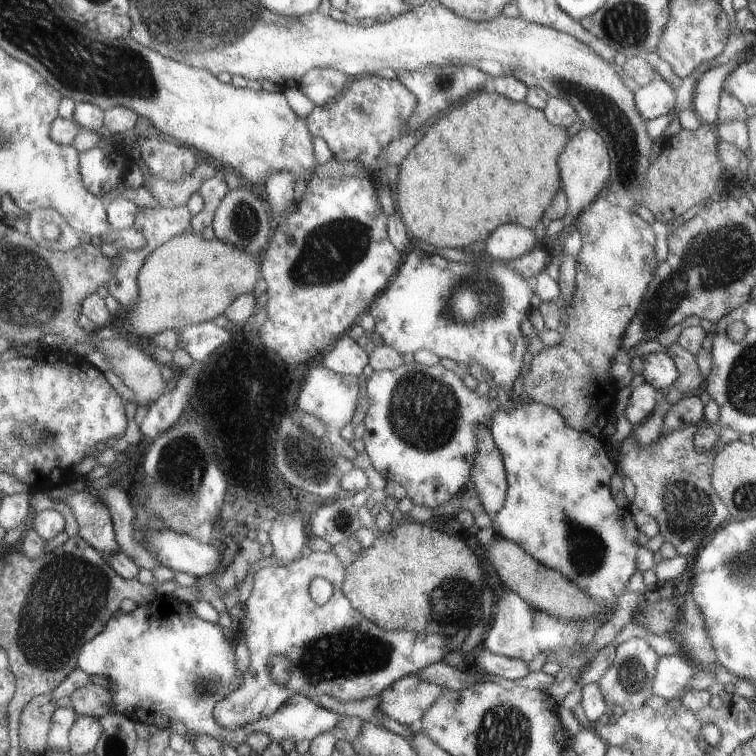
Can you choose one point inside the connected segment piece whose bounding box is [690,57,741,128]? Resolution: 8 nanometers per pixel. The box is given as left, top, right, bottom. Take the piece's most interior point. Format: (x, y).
(705, 94)

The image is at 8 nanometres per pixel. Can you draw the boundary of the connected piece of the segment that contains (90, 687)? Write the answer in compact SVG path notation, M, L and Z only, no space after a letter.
M89 683L71 696L71 707L79 715L91 715L97 718L111 713L111 692L105 686Z

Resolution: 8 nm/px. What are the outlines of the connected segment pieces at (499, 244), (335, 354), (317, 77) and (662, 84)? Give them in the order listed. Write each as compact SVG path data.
M505 224L493 230L493 234L483 242L482 254L507 262L529 252L537 245L533 229L517 224Z
M348 335L341 337L341 340L337 341L323 356L325 367L336 373L342 373L344 376L359 377L359 372L367 364L367 354Z
M313 68L301 79L300 90L303 91L313 104L322 107L329 100L337 99L349 86L352 78L345 72L333 68Z
M656 76L649 84L636 87L633 102L639 118L648 122L673 110L675 104L675 88L669 86L660 76Z

